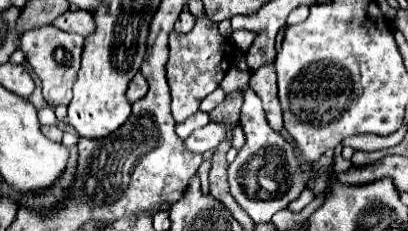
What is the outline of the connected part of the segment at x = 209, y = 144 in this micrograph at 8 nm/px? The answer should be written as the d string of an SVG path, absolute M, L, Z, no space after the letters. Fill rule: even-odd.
M210 121L206 127L202 129L196 129L184 143L190 151L196 151L196 153L206 153L210 149L216 149L224 139L226 139L226 133L228 129L234 129L238 125L238 121L234 121L230 127L226 123L216 123L216 121Z

